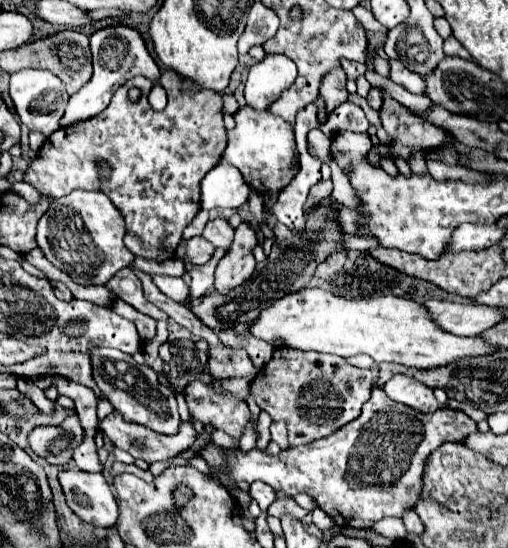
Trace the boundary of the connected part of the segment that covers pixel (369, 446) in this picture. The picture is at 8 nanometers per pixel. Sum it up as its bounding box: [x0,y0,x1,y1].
[199,387,477,529]

